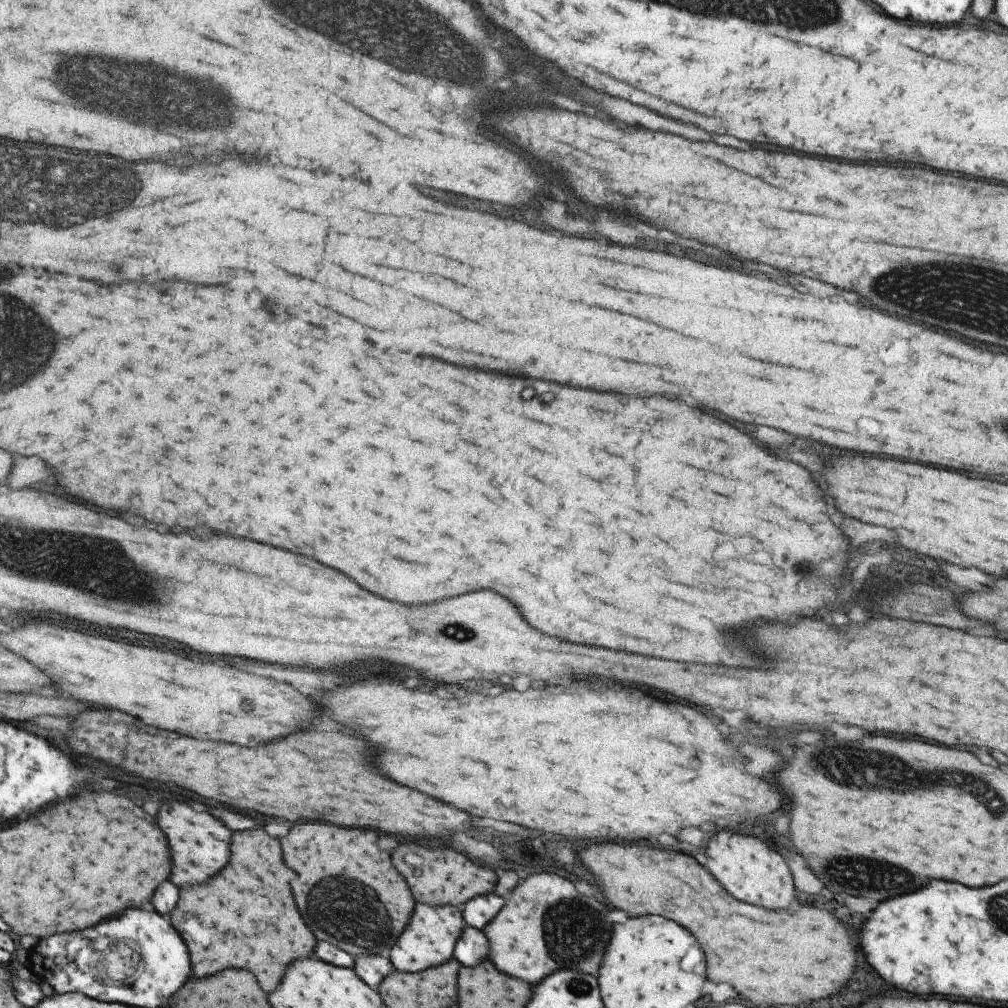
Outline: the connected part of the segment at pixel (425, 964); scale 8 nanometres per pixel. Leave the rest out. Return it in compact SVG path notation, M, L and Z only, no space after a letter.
M415 903L407 926L401 930L395 946L391 946L385 956L388 957L394 970L399 972L415 973L431 966L439 966L447 962L447 958L452 958L453 944L464 926L458 907Z

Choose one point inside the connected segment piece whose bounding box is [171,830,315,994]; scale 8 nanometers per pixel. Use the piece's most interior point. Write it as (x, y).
(245, 917)

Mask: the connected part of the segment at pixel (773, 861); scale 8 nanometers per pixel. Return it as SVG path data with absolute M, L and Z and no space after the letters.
M723 830L709 840L705 856L705 868L731 896L735 896L741 902L765 910L783 910L797 898L787 862L779 854L765 848L765 844L757 838L739 836L729 830Z

